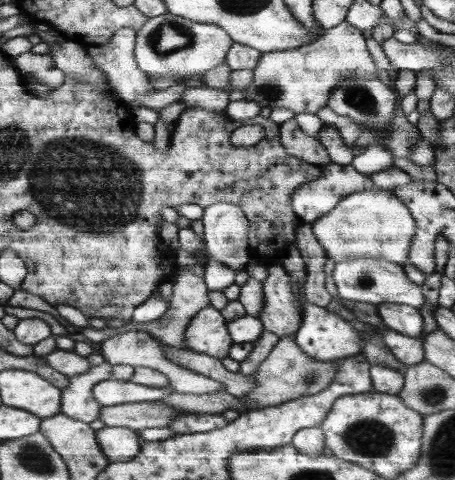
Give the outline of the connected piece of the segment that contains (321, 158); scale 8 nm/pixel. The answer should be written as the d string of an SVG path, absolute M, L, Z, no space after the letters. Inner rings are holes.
M294 117L283 122L279 128L282 130L282 143L292 156L305 163L321 167L331 162L327 150L320 144L317 137L308 136L302 132Z

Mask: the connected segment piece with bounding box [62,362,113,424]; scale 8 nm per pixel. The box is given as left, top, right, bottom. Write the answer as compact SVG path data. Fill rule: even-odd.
M104 362L93 365L86 374L70 377L70 387L62 390L63 413L88 424L101 420L105 405L96 400L93 389L98 383L111 379L112 375L113 365Z

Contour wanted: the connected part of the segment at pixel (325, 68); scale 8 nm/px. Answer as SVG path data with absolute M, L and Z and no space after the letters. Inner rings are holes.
M342 21L328 30L323 29L320 38L308 46L296 50L263 53L253 68L253 79L242 90L245 100L257 102L264 112L275 108L288 108L295 114L316 113L330 102L335 86L350 77L377 77L372 56L366 50L366 38L353 24Z

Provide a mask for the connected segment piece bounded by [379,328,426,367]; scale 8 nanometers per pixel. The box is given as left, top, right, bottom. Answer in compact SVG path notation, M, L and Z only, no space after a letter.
M390 328L379 329L379 336L396 357L396 360L402 361L406 367L414 366L426 360L420 337L411 337Z

